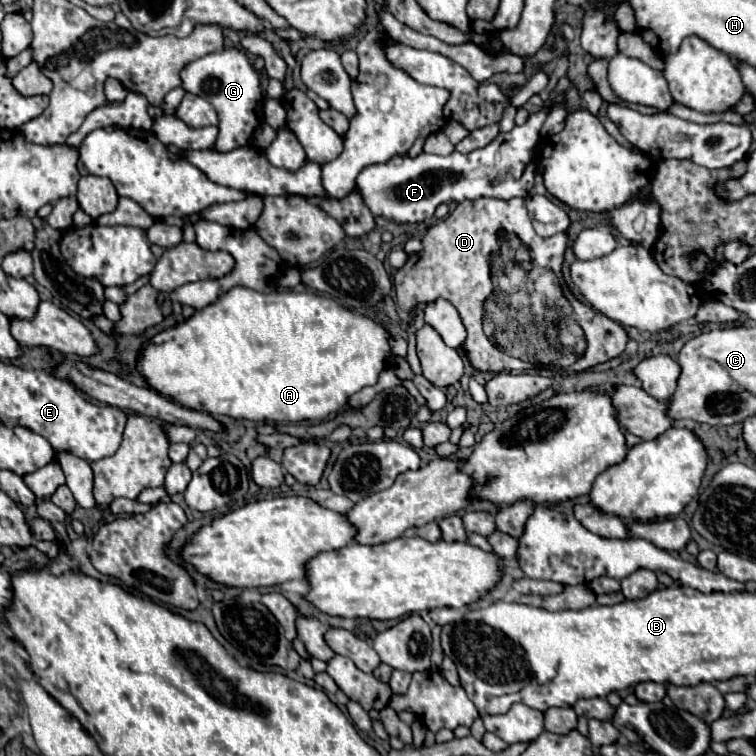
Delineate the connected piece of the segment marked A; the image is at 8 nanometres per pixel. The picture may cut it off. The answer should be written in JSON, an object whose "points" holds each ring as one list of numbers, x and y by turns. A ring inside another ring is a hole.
{"points":[[235,287,219,297,215,305,199,309,175,329,149,339,141,351,137,369,153,389,195,411,273,423,317,421,343,409,347,399,363,387,377,383,387,363,391,365,393,353,389,339,391,333,385,327,329,297,307,291,259,293,247,287]]}

